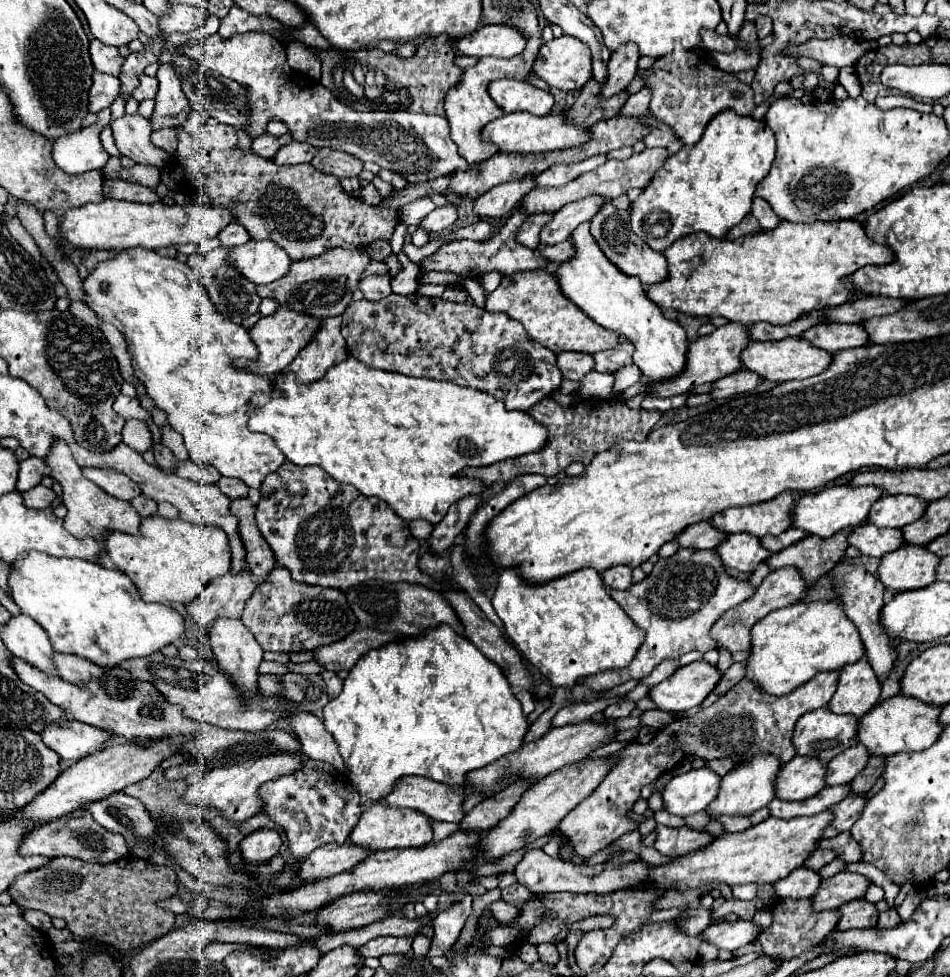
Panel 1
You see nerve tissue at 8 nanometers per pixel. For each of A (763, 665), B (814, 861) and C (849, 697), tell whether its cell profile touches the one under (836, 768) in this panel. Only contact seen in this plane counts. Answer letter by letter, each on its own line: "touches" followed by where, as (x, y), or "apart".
A: apart
B: apart
C: apart

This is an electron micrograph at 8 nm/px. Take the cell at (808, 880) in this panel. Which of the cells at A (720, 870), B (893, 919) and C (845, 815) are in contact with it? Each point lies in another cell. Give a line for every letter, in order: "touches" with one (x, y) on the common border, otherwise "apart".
A: touches (787, 875)
B: apart
C: apart

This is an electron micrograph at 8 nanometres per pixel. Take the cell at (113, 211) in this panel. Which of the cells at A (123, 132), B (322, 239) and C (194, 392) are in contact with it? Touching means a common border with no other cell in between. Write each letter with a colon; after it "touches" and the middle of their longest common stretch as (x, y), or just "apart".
A: apart
B: touches (226, 207)
C: touches (138, 247)

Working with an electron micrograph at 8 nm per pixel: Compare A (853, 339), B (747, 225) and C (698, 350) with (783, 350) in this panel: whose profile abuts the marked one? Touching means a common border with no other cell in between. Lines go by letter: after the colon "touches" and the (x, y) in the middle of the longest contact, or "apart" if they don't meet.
A: touches (816, 345)
B: apart
C: touches (741, 352)

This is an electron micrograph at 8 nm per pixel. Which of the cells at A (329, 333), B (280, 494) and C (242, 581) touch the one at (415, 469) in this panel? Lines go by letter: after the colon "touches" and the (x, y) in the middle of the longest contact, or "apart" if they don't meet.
A: touches (318, 379)
B: touches (354, 486)
C: apart

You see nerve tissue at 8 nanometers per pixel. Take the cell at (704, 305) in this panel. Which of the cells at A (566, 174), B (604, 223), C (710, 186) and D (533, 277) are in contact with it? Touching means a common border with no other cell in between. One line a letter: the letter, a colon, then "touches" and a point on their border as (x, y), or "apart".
A: apart
B: touches (667, 273)
C: touches (692, 233)
D: apart

